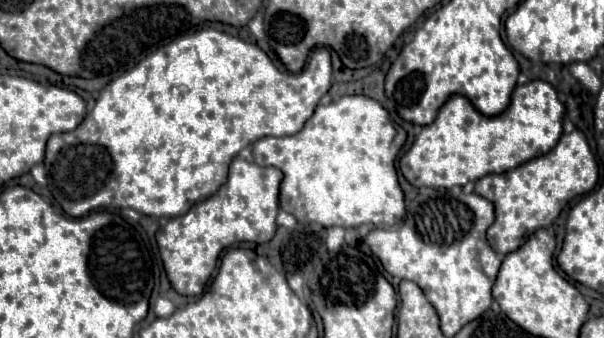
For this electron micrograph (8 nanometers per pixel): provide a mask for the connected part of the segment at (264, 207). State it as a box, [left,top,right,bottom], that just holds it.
[156,158,282,296]

